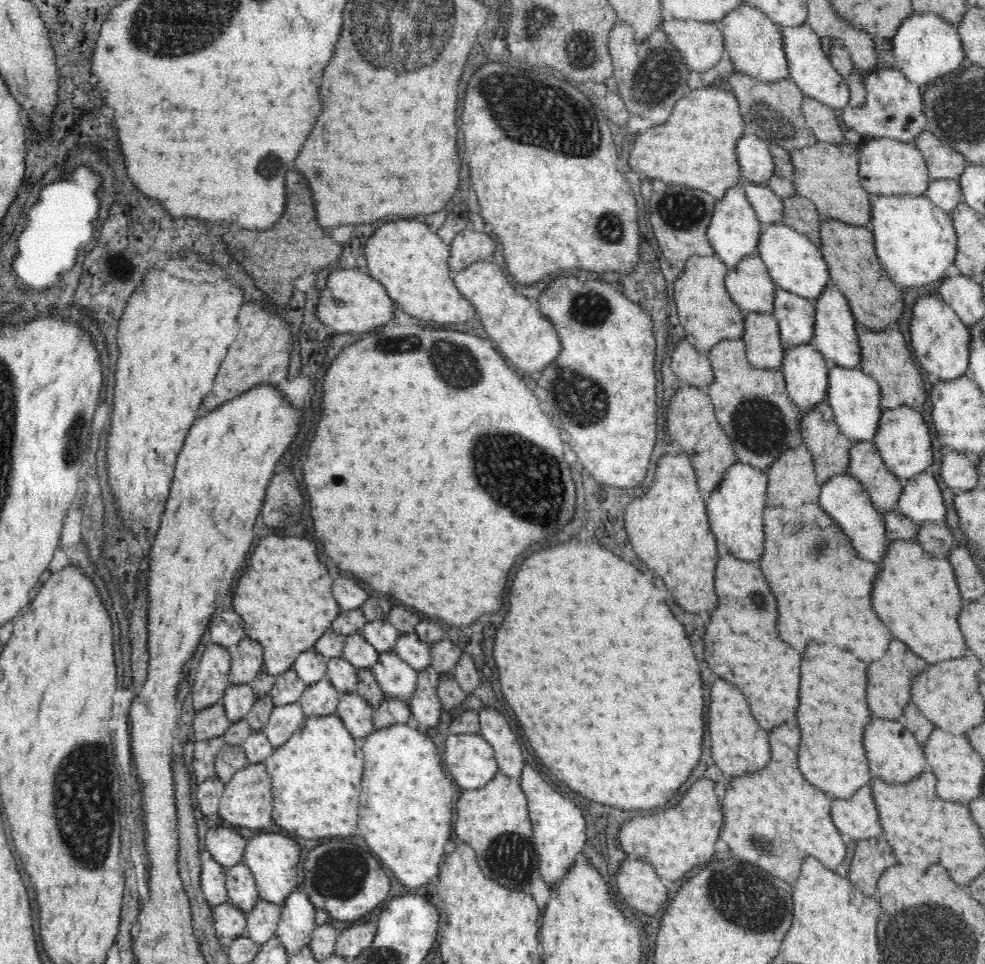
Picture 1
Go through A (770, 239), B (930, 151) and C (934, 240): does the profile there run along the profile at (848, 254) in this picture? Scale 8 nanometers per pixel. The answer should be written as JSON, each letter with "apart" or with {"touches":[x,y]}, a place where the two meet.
{"A":{"touches":[826,263]},"B":"apart","C":{"touches":[877,255]}}

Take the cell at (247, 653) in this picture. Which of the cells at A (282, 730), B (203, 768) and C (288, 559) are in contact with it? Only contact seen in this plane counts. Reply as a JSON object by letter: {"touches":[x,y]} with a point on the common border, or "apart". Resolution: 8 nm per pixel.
{"A":"apart","B":"apart","C":{"touches":[262,648]}}

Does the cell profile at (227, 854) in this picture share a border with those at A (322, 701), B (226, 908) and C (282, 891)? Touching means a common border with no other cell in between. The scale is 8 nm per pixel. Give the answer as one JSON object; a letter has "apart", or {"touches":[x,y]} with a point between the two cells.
{"A":"apart","B":"apart","C":{"touches":[244,850]}}

